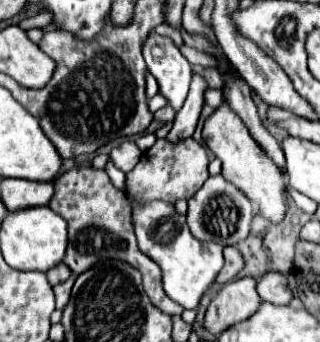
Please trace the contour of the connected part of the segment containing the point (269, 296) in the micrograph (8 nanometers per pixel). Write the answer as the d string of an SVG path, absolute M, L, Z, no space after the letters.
M277 272L265 274L257 284L257 292L259 292L261 300L277 304L277 306L285 306L293 300L293 292L287 284L287 278Z

